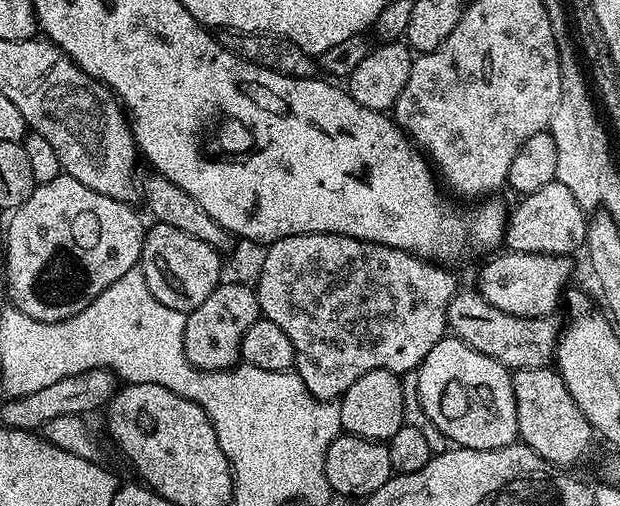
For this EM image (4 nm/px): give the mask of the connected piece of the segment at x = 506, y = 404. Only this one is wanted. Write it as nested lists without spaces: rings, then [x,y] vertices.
[[[444,337],[439,343],[432,345],[432,349],[428,352],[428,357],[424,357],[424,361],[418,366],[416,378],[418,378],[418,403],[422,406],[423,411],[421,414],[425,418],[430,419],[432,425],[436,425],[436,429],[440,429],[440,433],[444,433],[446,440],[453,444],[453,446],[467,447],[468,449],[500,449],[504,445],[508,445],[518,439],[514,376],[511,368],[505,367],[500,361],[496,361],[492,357],[484,357],[484,353],[472,349],[462,339],[457,337]]]

